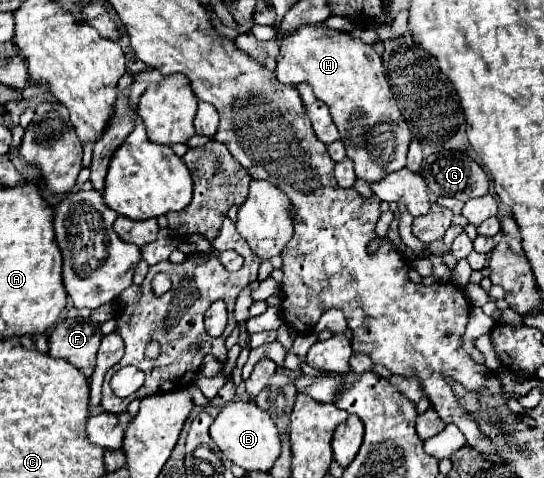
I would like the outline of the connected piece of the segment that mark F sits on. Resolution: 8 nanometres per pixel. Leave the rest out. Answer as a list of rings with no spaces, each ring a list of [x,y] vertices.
[[[66,318],[56,324],[50,332],[50,356],[64,358],[72,366],[76,366],[86,380],[92,380],[92,372],[96,366],[96,352],[102,340],[100,324],[90,322],[88,318]]]

